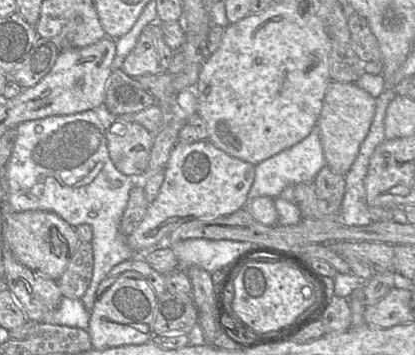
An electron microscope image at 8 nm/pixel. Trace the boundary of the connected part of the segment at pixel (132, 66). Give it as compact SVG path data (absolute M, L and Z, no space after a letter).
M165 22L146 25L135 47L125 58L121 69L130 77L167 72L174 51L163 39L161 23Z

